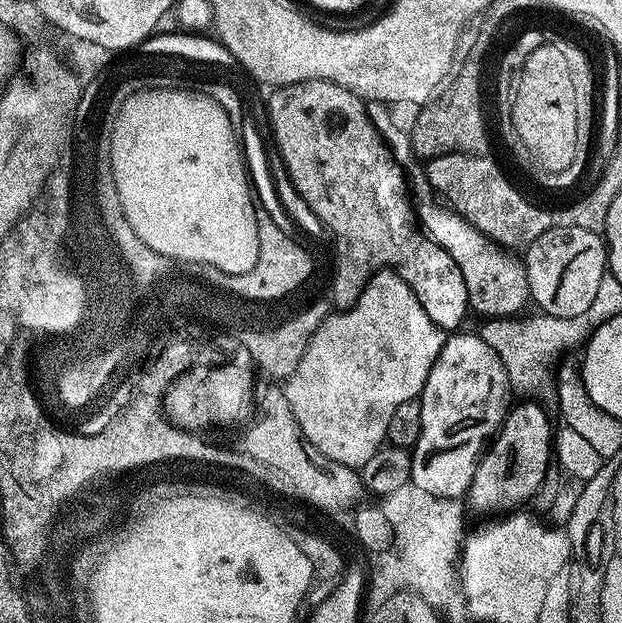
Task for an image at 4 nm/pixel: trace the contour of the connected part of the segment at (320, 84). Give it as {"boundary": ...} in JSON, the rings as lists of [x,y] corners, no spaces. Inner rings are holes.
{"boundary":[[[311,79],[305,83],[289,83],[286,87],[277,87],[271,94],[270,131],[273,136],[276,134],[274,147],[279,151],[302,200],[306,201],[324,227],[332,224],[335,228],[332,238],[340,240],[338,249],[343,261],[336,283],[335,310],[340,313],[351,312],[359,302],[368,280],[377,271],[391,269],[396,274],[404,271],[396,259],[404,259],[404,263],[408,263],[408,259],[412,259],[412,243],[416,243],[416,239],[420,239],[424,232],[418,222],[414,203],[412,207],[408,200],[404,171],[395,159],[397,156],[393,148],[388,146],[372,124],[365,100],[342,89],[337,83]]]}

